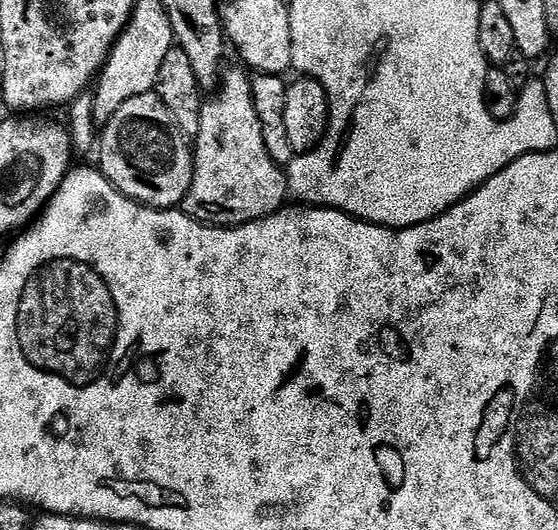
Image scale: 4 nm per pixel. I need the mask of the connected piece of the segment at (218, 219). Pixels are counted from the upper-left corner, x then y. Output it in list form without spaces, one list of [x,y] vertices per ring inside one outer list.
[[[239,67],[224,70],[217,90],[203,104],[199,132],[193,136],[193,185],[181,207],[190,219],[209,227],[240,227],[264,219],[282,211],[289,199],[288,176],[265,149],[253,105],[252,76]]]

